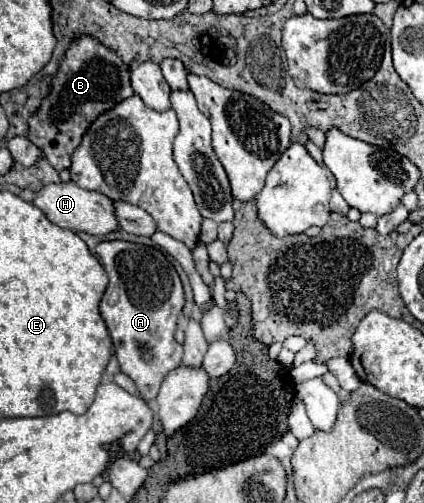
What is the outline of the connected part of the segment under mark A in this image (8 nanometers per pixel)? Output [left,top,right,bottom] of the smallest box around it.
[96,241,184,401]

